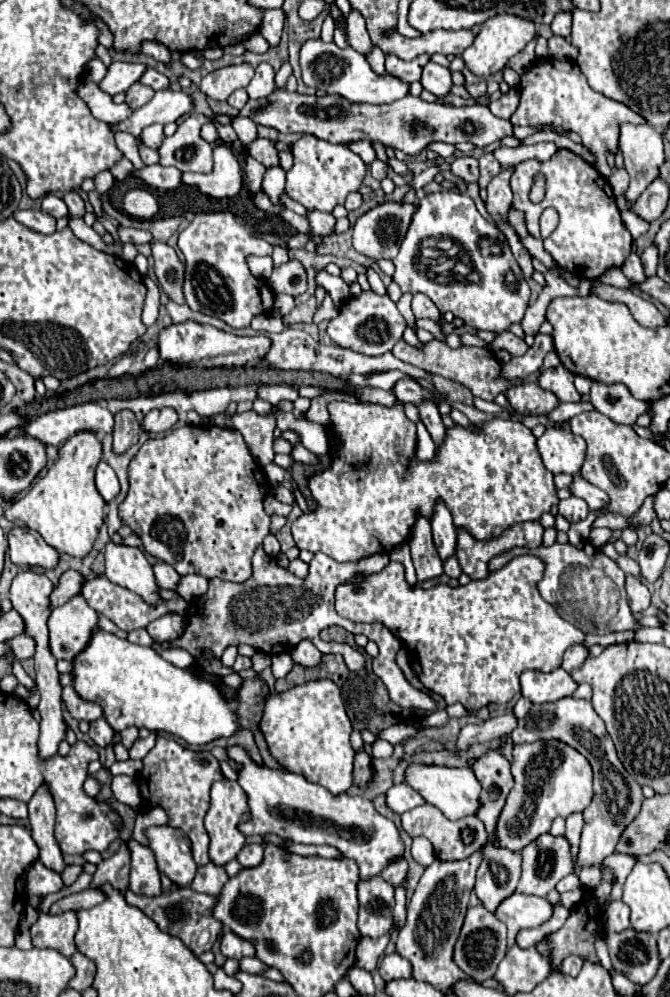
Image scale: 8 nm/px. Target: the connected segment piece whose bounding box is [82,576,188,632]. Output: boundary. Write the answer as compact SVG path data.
M96 576L94 580L86 582L84 588L82 588L82 596L96 612L110 618L124 632L130 632L130 630L136 630L136 628L146 628L152 620L156 620L164 614L186 614L186 610L188 610L188 602L184 598L174 598L174 600L168 600L164 604L154 604L154 606L146 604L142 600L142 596L130 592L128 588L122 588L114 582L110 582L106 576Z

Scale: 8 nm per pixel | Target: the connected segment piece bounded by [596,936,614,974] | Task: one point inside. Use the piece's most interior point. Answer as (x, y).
(600, 946)

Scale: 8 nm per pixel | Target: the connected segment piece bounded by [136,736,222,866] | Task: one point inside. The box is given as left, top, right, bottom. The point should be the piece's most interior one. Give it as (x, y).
(177, 779)

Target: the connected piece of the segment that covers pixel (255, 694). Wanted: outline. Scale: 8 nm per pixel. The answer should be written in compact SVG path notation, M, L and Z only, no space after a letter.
M258 678L244 680L238 688L238 718L240 718L242 727L252 730L264 764L270 766L270 768L280 768L278 762L270 756L266 742L264 742L264 736L259 728L266 690L268 690L266 684Z

